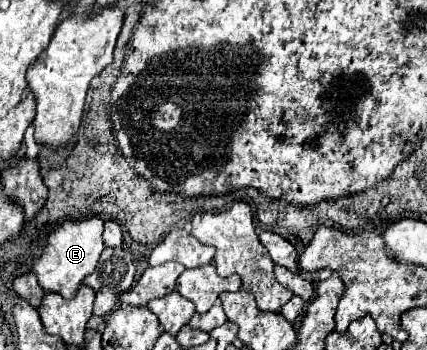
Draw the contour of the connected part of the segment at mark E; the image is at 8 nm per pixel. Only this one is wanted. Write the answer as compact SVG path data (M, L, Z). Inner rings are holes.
M99 216L87 220L67 220L55 232L51 232L43 254L33 264L33 272L37 274L41 288L45 292L57 292L65 298L75 296L85 276L89 276L95 270L99 256L105 248L101 240L101 232L103 232L103 218Z

